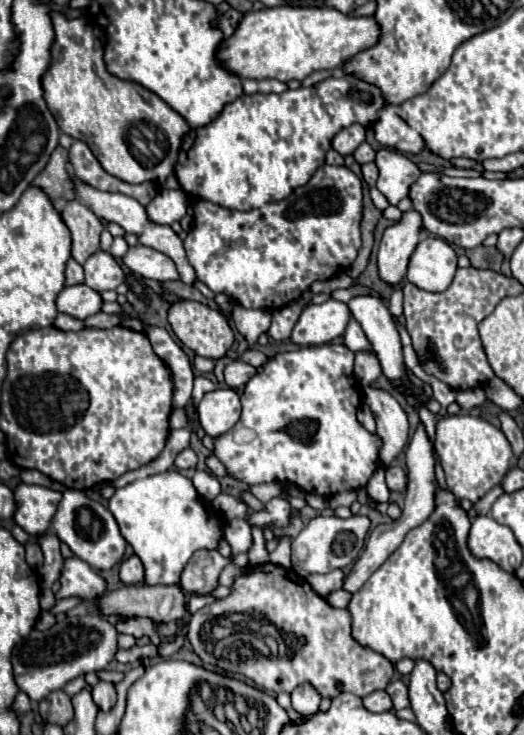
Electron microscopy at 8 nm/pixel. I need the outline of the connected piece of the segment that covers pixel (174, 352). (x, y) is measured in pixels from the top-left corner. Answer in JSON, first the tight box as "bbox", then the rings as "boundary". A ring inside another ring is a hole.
{"bbox":[146,328,192,408],"boundary":[[[148,328],[146,336],[152,342],[154,352],[170,366],[174,384],[176,384],[176,394],[174,394],[174,408],[184,408],[190,400],[192,394],[192,362],[188,354],[174,342],[174,338],[164,330],[164,328]]]}

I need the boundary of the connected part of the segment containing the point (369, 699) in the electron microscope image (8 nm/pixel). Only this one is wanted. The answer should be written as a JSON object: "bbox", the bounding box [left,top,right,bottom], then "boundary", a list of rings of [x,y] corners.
{"bbox":[364,690,392,712],"boundary":[[[376,690],[364,698],[364,706],[370,712],[388,712],[392,710],[392,700],[384,690]]]}

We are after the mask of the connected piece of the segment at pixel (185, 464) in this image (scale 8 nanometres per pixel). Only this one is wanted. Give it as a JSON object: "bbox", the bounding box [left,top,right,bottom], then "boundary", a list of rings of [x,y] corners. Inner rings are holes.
{"bbox":[176,448,196,470],"boundary":[[[186,448],[186,450],[182,450],[178,456],[176,456],[176,468],[178,470],[184,470],[184,468],[194,468],[196,466],[196,454],[190,450],[190,448]]]}

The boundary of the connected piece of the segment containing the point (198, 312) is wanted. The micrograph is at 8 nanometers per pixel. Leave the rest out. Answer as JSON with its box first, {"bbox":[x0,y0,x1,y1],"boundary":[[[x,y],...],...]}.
{"bbox":[168,300,234,360],"boundary":[[[178,300],[174,304],[170,304],[170,310],[168,310],[168,322],[174,330],[174,334],[178,336],[178,340],[188,346],[190,350],[194,350],[198,356],[206,356],[206,358],[214,358],[214,360],[220,360],[232,346],[234,342],[234,332],[228,324],[228,318],[202,304],[202,302],[194,302],[194,300]]]}

